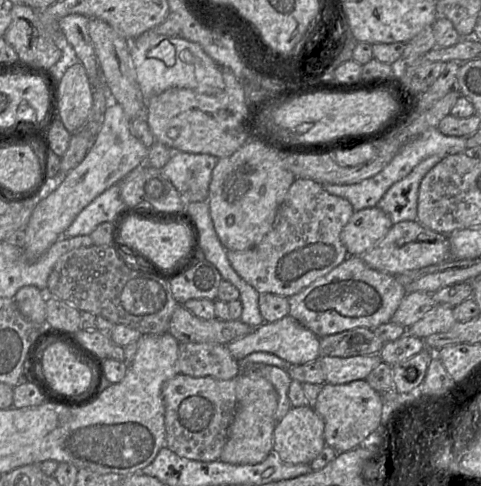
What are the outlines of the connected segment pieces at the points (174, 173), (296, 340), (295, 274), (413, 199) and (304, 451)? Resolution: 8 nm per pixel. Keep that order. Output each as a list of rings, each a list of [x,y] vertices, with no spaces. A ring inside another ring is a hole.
[[[175,151],[160,172],[167,177],[187,203],[207,201],[212,171],[219,158],[209,154],[193,154]]]
[[[290,315],[276,322],[263,323],[250,334],[227,344],[231,355],[238,361],[254,352],[278,356],[289,365],[304,365],[321,356],[320,338]]]
[[[296,178],[262,241],[246,251],[227,250],[228,260],[237,274],[259,294],[291,297],[349,257],[340,234],[354,212],[348,200],[330,194],[322,184]]]
[[[433,155],[424,159],[384,194],[376,206],[390,217],[393,224],[417,220],[420,183],[423,177],[444,157]]]
[[[292,407],[276,423],[273,451],[287,464],[308,464],[325,445],[324,422],[313,407]]]

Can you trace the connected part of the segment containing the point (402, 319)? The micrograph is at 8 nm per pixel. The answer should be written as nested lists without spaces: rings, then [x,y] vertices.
[[[415,291],[407,293],[391,321],[408,329],[423,318],[437,304],[433,294]]]

